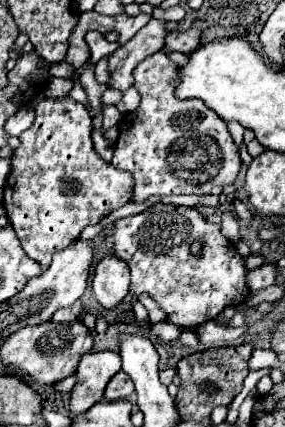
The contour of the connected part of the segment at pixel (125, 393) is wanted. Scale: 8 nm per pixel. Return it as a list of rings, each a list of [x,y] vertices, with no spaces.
[[[119,371],[117,375],[113,375],[113,379],[109,381],[107,389],[105,389],[105,399],[107,401],[119,401],[119,399],[127,399],[133,393],[133,385],[131,379],[127,377],[127,373]]]

